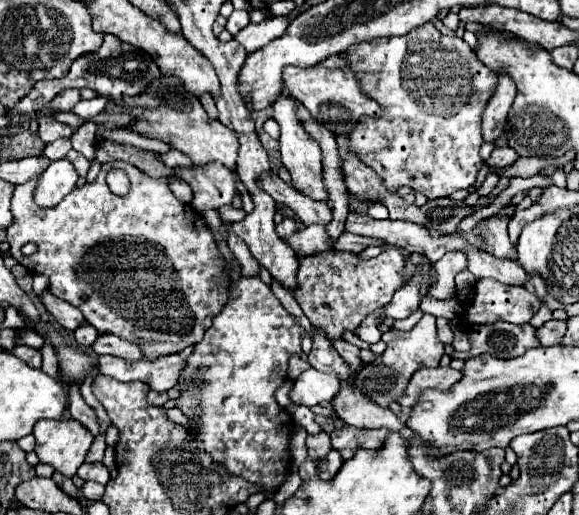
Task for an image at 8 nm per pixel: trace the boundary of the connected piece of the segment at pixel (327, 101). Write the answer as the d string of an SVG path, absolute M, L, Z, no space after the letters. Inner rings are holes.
M330 56L312 68L286 66L282 74L284 74L284 84L288 86L292 96L298 102L302 102L310 110L312 118L324 124L332 134L344 134L344 136L350 134L350 130L354 128L354 122L358 122L360 116L372 116L372 118L380 116L378 102L362 94L354 74L350 72L350 66L340 56ZM338 66L344 66L344 70Z

